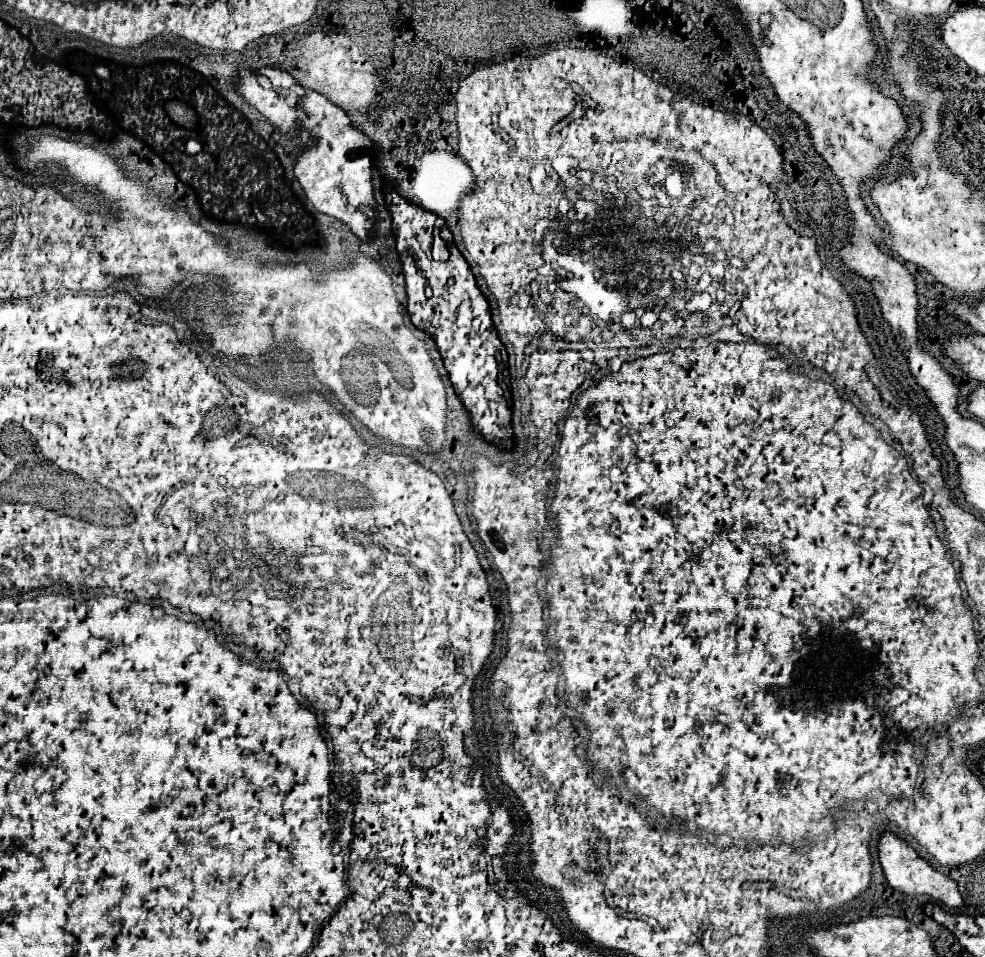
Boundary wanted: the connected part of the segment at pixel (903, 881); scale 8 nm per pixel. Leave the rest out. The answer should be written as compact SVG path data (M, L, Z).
M883 834L881 840L879 840L879 862L881 862L881 868L891 884L891 888L903 892L903 894L909 894L909 896L915 896L915 894L925 894L925 896L931 896L935 898L937 902L945 904L947 908L961 908L965 906L959 890L957 890L957 884L947 878L945 874L937 872L935 868L931 868L923 858L919 858L919 854L903 840L899 840L897 836L893 834Z

